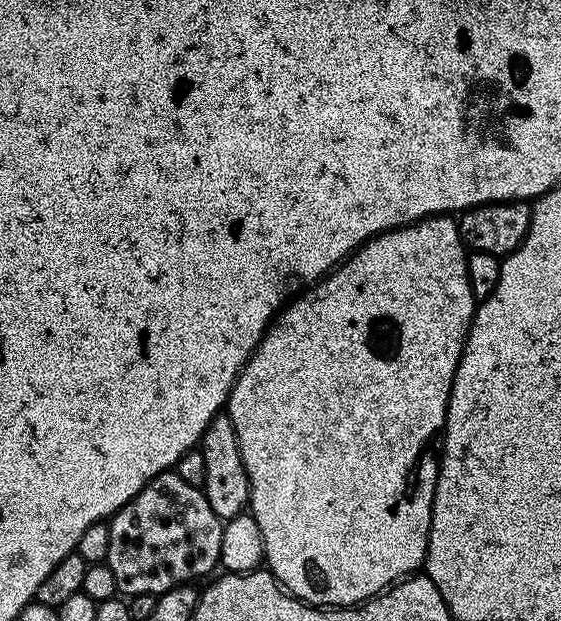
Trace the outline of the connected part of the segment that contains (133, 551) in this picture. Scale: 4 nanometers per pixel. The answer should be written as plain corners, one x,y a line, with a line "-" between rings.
177,472
152,478
126,506
108,519
109,551
104,561
111,568
122,595
165,594
190,581
189,570
197,578
212,575
221,561
223,522
211,512
204,493

